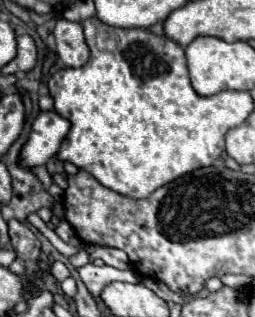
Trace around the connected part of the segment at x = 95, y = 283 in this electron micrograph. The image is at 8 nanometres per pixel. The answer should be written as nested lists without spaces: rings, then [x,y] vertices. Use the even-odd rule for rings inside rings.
[[[86,263],[84,267],[78,269],[82,273],[82,281],[86,285],[86,289],[98,297],[100,291],[112,283],[112,281],[126,281],[126,283],[138,283],[136,275],[132,271],[120,271],[120,269],[114,269],[114,267],[108,267],[108,265],[102,265],[102,267],[96,267],[92,263]]]

